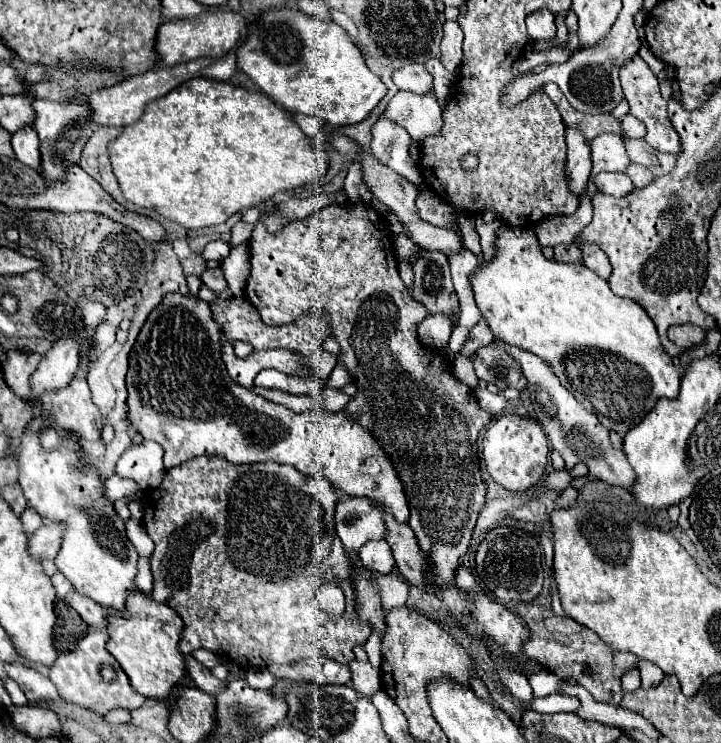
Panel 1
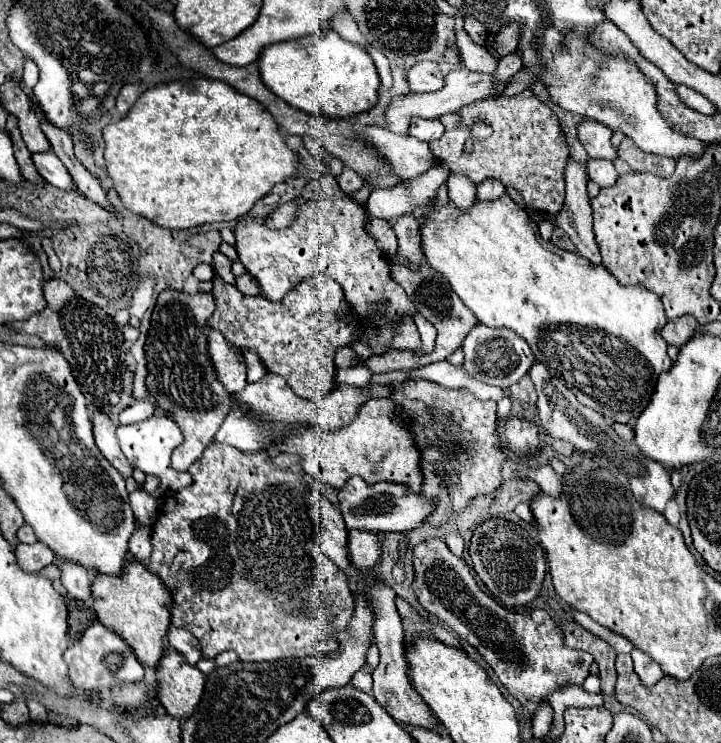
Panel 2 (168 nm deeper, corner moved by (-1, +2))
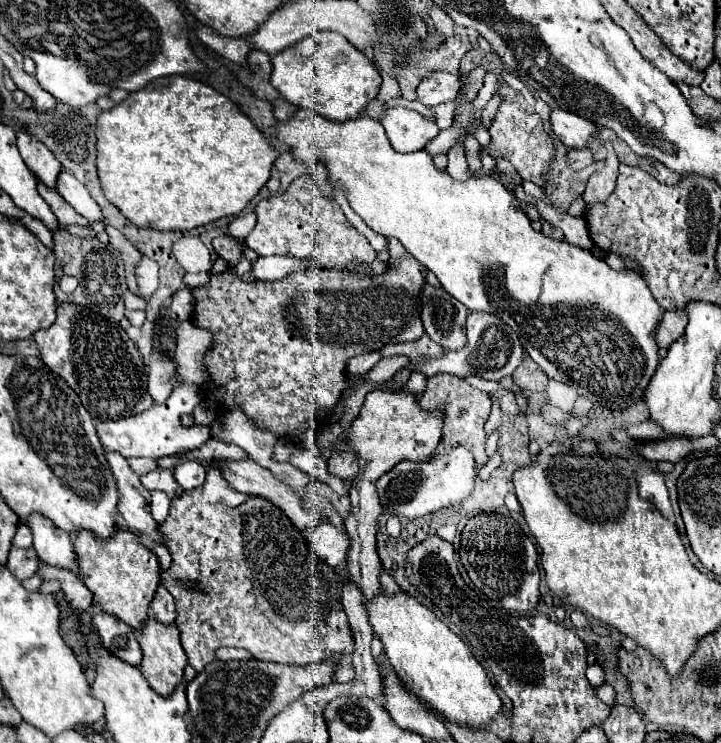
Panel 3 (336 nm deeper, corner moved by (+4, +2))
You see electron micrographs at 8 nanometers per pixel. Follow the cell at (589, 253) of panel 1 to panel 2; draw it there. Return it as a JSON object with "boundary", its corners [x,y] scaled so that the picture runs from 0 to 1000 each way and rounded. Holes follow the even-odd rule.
{"boundary":[[[791,214],[784,226],[782,242],[784,272],[779,281],[768,289],[768,303],[791,316],[807,346],[813,346],[824,357],[832,357],[835,349],[821,314],[821,281],[813,260],[813,230]]]}

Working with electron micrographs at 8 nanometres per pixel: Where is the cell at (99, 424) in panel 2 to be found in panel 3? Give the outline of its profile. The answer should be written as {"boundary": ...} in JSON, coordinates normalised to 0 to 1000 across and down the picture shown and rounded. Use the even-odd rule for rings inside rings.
{"boundary":[[[148,607],[148,620],[154,626],[157,642],[162,645],[162,655],[168,664],[165,672],[165,690],[176,701],[184,715],[204,720],[209,728],[221,731],[221,707],[212,701],[207,690],[207,661],[196,653],[193,642],[182,634],[176,618],[165,610]]]}

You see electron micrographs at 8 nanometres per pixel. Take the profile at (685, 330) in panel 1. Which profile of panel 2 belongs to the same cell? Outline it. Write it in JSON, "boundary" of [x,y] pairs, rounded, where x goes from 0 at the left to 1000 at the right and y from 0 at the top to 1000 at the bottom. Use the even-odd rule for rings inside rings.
{"boundary":[[[946,424],[946,427],[940,427],[940,429],[929,429],[929,432],[918,440],[915,451],[921,454],[921,459],[924,459],[926,464],[946,467],[946,464],[951,464],[954,456],[960,456],[960,451],[965,448],[965,443],[968,443],[965,429],[963,429],[960,424]]]}

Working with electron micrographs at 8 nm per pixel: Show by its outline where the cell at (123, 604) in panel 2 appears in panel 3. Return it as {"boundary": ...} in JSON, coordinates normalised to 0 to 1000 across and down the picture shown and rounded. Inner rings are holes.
{"boundary":[[[112,715],[104,725],[104,744],[110,752],[110,774],[129,798],[129,814],[143,825],[173,836],[187,849],[196,849],[198,836],[204,833],[204,817],[212,809],[215,793],[223,782],[218,750],[193,731],[187,717],[176,715],[162,715],[148,728],[137,728],[126,717]]]}

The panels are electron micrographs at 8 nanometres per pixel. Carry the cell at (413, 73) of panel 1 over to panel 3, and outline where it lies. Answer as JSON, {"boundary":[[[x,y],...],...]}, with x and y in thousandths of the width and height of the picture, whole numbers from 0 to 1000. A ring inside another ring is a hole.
{"boundary":[[[601,96],[581,112],[578,136],[592,144],[603,144],[609,139],[628,136],[637,120],[639,120],[639,106],[634,101],[626,101],[620,96]]]}

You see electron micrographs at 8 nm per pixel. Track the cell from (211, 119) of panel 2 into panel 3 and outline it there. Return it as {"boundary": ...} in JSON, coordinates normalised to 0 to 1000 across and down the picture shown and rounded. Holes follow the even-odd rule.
{"boundary":[[[257,101],[221,104],[135,160],[135,233],[146,265],[193,306],[257,311],[334,287],[373,244],[384,206],[318,131]]]}

